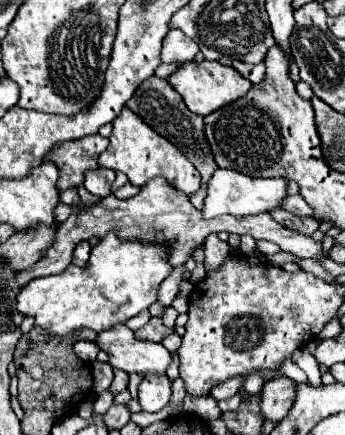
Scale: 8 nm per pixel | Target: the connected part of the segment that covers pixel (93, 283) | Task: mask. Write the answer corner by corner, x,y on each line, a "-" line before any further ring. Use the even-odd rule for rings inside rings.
109,232
107,236
99,238
99,244
91,250
91,258
85,268
69,264
61,274
31,280
17,296
17,310
23,312
25,316
35,316
35,324
47,330
49,334
63,336
83,326
101,332
115,324
127,322
129,318
137,316
139,312
147,310
153,302
157,302
159,284
171,274
171,270
173,266
169,264
165,244
145,244
143,240
121,240
119,236
115,236
115,232

